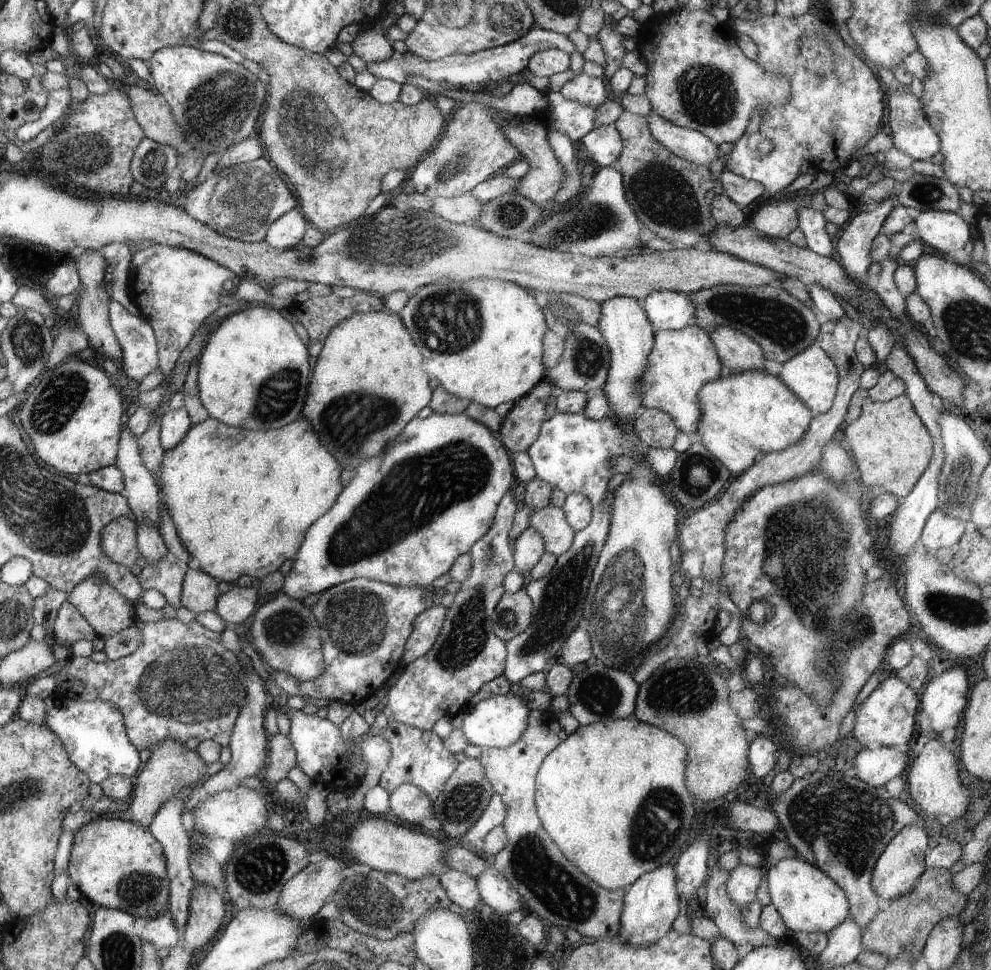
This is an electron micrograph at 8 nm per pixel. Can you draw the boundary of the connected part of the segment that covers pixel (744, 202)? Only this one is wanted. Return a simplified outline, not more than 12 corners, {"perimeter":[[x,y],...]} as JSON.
{"perimeter":[[723,170],[717,178],[723,194],[739,208],[765,190],[759,182]]}

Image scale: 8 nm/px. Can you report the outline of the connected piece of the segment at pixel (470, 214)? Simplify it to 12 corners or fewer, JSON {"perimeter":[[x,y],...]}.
{"perimeter":[[471,192],[433,198],[429,212],[445,222],[477,226],[481,202]]}

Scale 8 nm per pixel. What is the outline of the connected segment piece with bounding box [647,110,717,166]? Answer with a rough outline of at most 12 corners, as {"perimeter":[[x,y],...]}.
{"perimeter":[[653,110],[647,126],[659,144],[687,162],[709,166],[717,144]]}

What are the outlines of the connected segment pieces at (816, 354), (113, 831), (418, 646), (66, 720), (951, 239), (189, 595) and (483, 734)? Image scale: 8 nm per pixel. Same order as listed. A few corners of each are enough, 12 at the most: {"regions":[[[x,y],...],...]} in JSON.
{"regions":[[[817,340],[777,378],[815,414],[837,394],[837,368]],[[129,820],[73,834],[67,874],[93,908],[159,918],[161,844]],[[441,604],[417,616],[405,664],[433,648],[447,610]],[[43,700],[41,722],[93,784],[133,776],[139,750],[109,702]],[[929,210],[913,224],[919,240],[943,254],[971,240],[957,214]],[[191,566],[183,578],[183,608],[215,612],[215,578]],[[521,694],[467,706],[467,742],[505,750],[527,730]]]}

